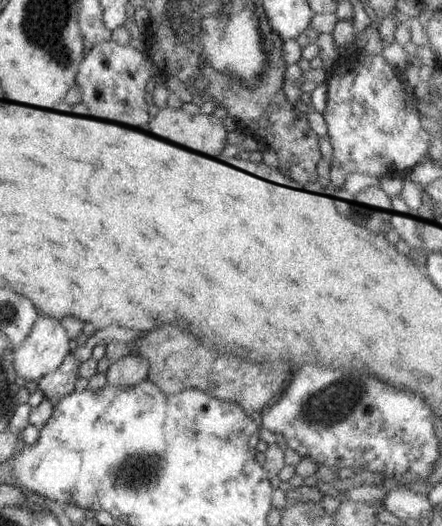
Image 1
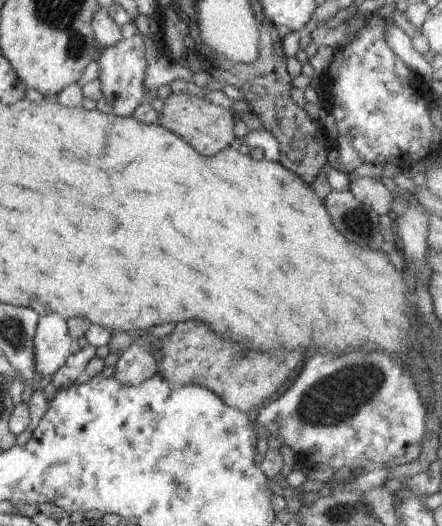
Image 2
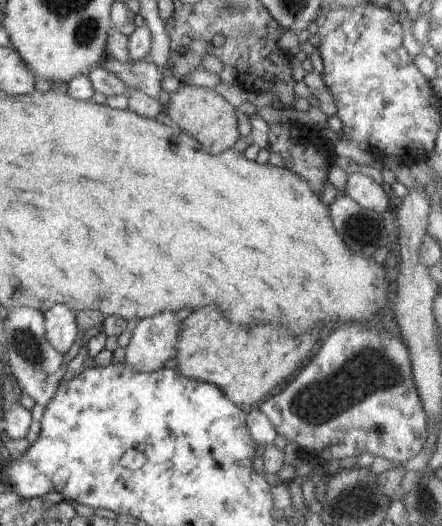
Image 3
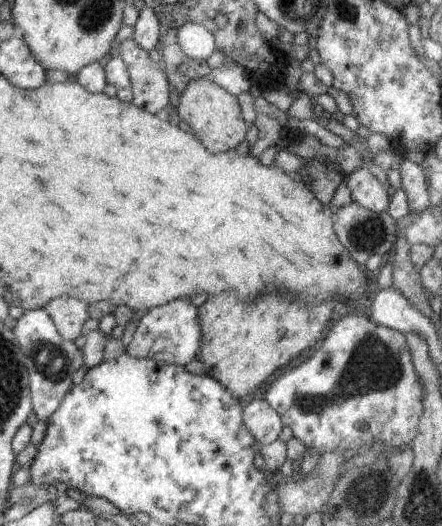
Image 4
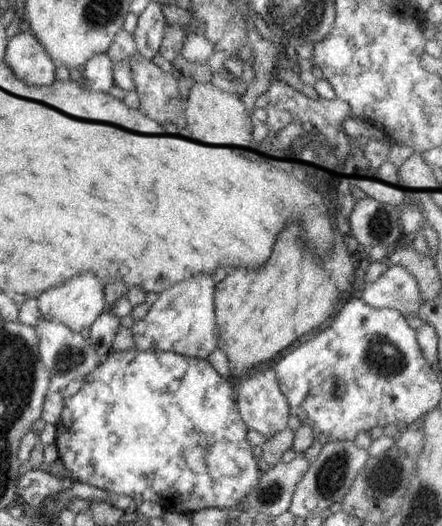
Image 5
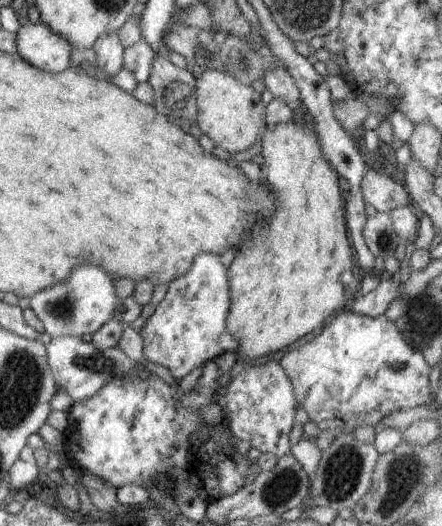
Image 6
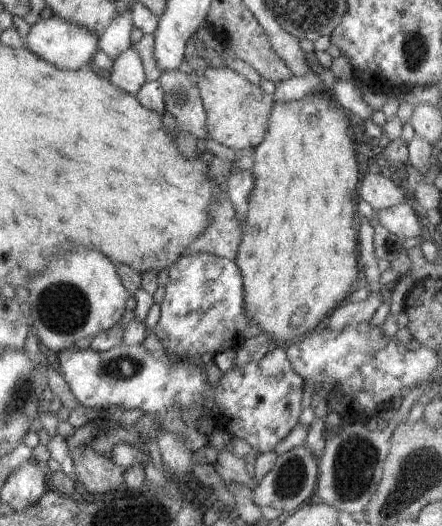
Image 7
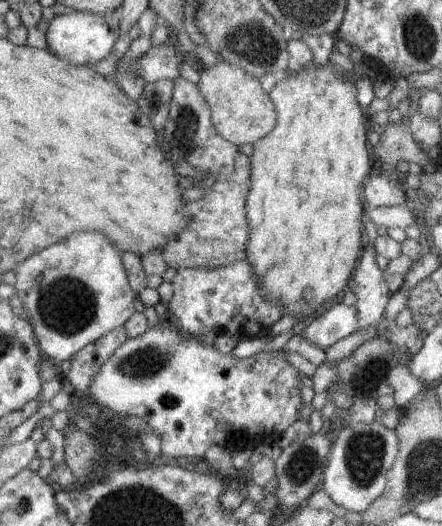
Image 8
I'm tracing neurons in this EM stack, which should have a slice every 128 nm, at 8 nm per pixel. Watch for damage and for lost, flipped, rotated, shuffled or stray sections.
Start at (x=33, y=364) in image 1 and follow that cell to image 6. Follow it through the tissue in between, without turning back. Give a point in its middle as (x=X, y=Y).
(x=81, y=306)

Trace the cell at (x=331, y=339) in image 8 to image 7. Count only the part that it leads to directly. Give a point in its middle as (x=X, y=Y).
(x=343, y=317)

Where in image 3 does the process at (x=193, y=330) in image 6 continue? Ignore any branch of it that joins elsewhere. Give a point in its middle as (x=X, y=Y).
(x=155, y=341)

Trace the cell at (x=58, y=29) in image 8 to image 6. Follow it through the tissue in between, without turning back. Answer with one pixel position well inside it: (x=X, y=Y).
(x=37, y=43)

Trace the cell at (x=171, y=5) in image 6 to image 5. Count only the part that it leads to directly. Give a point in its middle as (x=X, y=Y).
(x=148, y=36)

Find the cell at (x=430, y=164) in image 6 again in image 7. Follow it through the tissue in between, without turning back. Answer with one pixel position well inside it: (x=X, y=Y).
(x=427, y=122)

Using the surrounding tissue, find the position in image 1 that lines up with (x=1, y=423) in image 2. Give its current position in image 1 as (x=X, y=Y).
(x=3, y=417)

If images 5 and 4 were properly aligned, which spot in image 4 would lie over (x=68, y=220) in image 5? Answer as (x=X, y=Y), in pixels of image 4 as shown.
(x=65, y=231)

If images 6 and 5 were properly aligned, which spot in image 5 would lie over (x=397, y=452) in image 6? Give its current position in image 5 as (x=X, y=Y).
(x=398, y=448)

